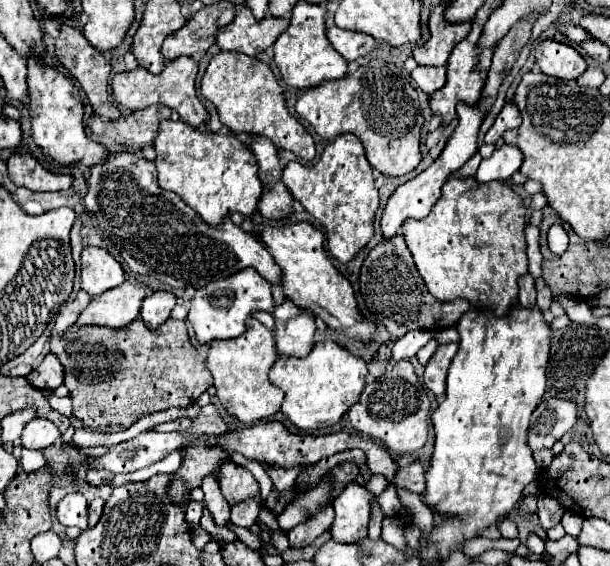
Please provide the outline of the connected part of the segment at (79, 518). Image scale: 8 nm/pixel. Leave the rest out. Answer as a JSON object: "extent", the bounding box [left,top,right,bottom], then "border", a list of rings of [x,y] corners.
{"extent":[57,493,87,529],"border":[[[69,493],[57,505],[57,517],[63,525],[87,529],[87,499],[83,493]]]}

